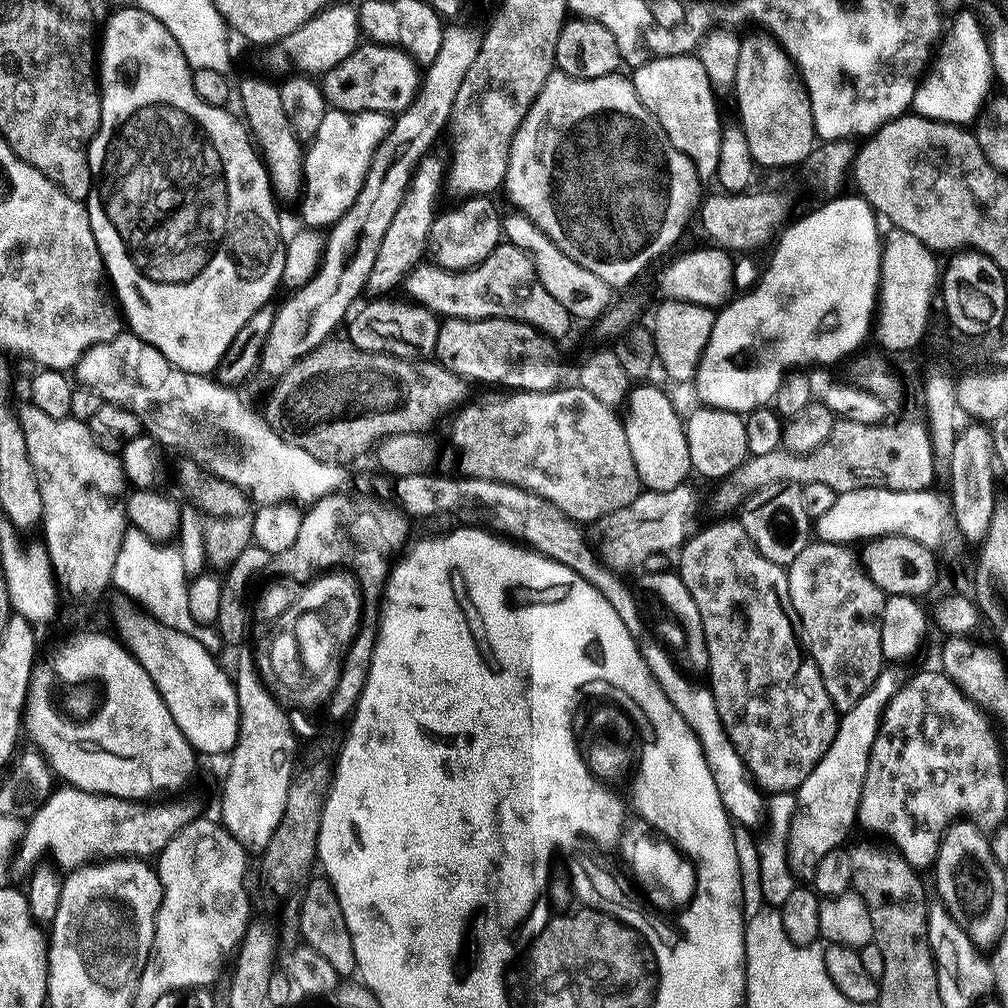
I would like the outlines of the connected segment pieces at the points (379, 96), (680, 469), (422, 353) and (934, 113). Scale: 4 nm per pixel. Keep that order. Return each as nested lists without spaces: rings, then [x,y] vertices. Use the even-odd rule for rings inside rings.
[[[361,43],[338,66],[323,73],[324,97],[343,112],[405,112],[420,89],[421,69],[412,55],[389,44]]]
[[[651,382],[637,383],[628,393],[628,416],[623,417],[626,442],[630,442],[630,455],[634,457],[634,466],[638,470],[641,485],[649,492],[674,490],[685,483],[692,472],[684,420],[676,413],[671,398],[664,390]]]
[[[388,298],[369,299],[369,304],[360,313],[357,311],[347,321],[346,339],[358,350],[397,356],[400,360],[424,362],[435,357],[438,330],[441,325],[436,314],[429,311],[428,308],[422,308],[410,302],[400,304],[390,302],[390,300]]]
[[[960,40],[943,49],[944,56],[935,56],[940,64],[932,60],[926,75],[917,83],[911,111],[947,124],[971,125],[990,94],[988,87],[994,84],[991,54],[984,56],[984,52],[976,52],[976,48],[960,48]]]

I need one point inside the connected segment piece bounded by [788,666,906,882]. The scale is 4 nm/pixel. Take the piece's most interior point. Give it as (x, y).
(828, 802)

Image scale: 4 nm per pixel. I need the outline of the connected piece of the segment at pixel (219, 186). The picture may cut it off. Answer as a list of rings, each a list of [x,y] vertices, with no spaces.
[[[120,8],[105,22],[104,28],[102,24],[102,39],[98,44],[100,126],[92,137],[91,147],[96,149],[104,144],[104,165],[98,168],[98,183],[88,196],[86,207],[90,230],[94,230],[94,242],[98,242],[106,275],[127,327],[135,336],[154,346],[176,368],[206,376],[219,368],[222,354],[226,354],[230,342],[234,342],[234,334],[246,326],[250,314],[265,307],[271,301],[268,299],[275,294],[276,287],[281,287],[286,240],[280,237],[280,216],[276,213],[278,200],[272,190],[272,179],[243,119],[239,115],[231,116],[227,107],[219,108],[202,102],[202,98],[198,98],[198,90],[194,90],[193,71],[170,30],[166,30],[158,18],[146,14],[141,8]]]

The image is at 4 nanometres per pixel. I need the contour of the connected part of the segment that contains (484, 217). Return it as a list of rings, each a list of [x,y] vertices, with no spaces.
[[[477,194],[459,201],[457,208],[441,211],[430,226],[427,251],[441,268],[463,270],[482,263],[502,242],[502,216],[489,197]]]

